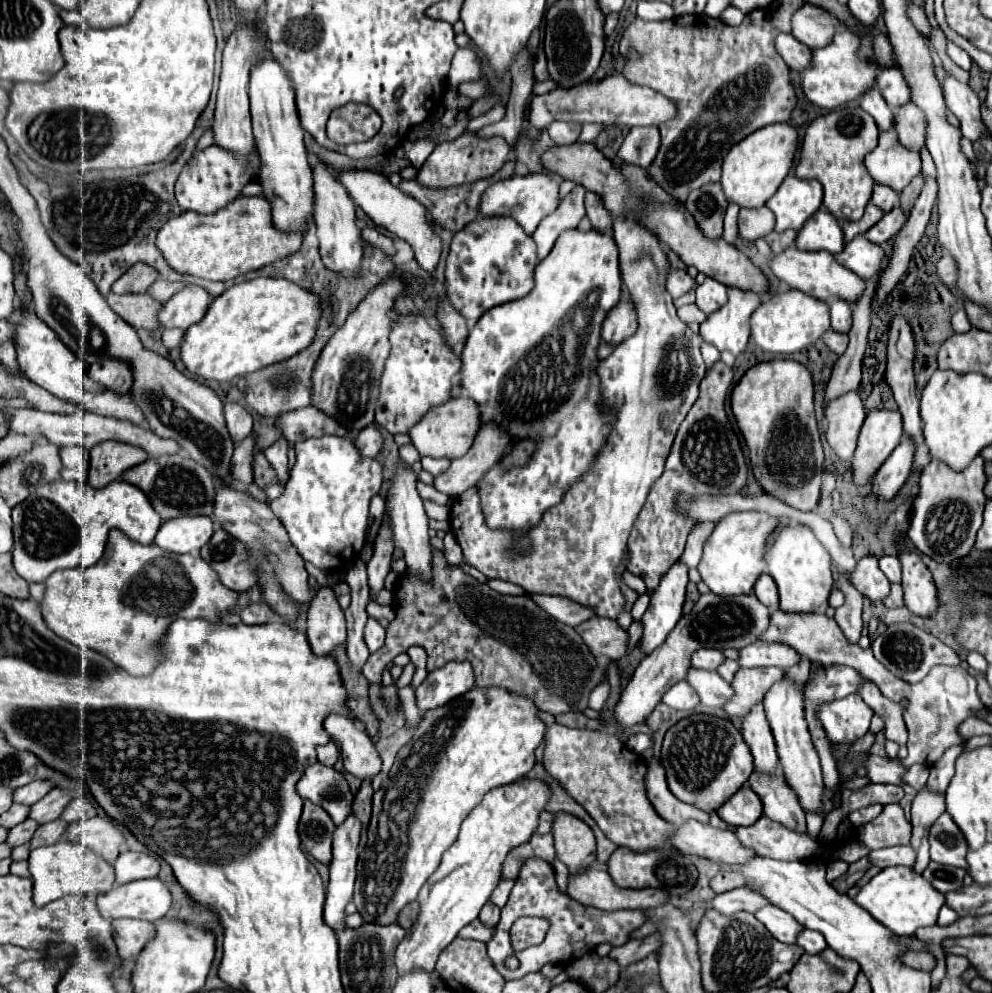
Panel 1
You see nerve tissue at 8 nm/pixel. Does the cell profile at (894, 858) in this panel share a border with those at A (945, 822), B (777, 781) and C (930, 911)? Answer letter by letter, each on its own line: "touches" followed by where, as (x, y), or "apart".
A: apart
B: apart
C: touches (898, 865)

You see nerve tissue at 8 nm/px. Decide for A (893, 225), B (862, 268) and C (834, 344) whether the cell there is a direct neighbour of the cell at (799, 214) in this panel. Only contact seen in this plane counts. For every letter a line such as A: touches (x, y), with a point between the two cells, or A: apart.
A: apart
B: apart
C: apart

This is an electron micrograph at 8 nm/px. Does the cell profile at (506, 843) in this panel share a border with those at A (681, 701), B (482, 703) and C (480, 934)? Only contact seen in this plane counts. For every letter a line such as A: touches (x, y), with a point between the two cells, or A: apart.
A: apart
B: touches (459, 830)
C: touches (466, 924)

